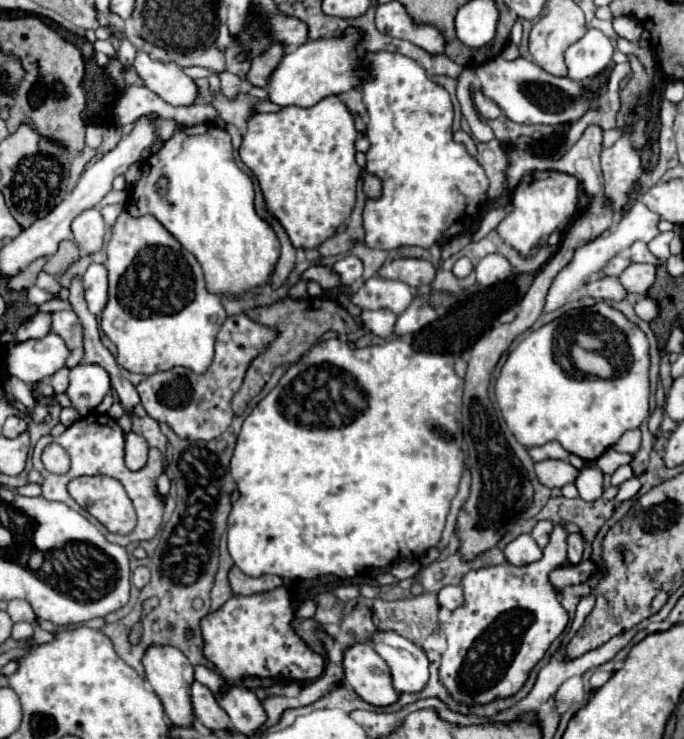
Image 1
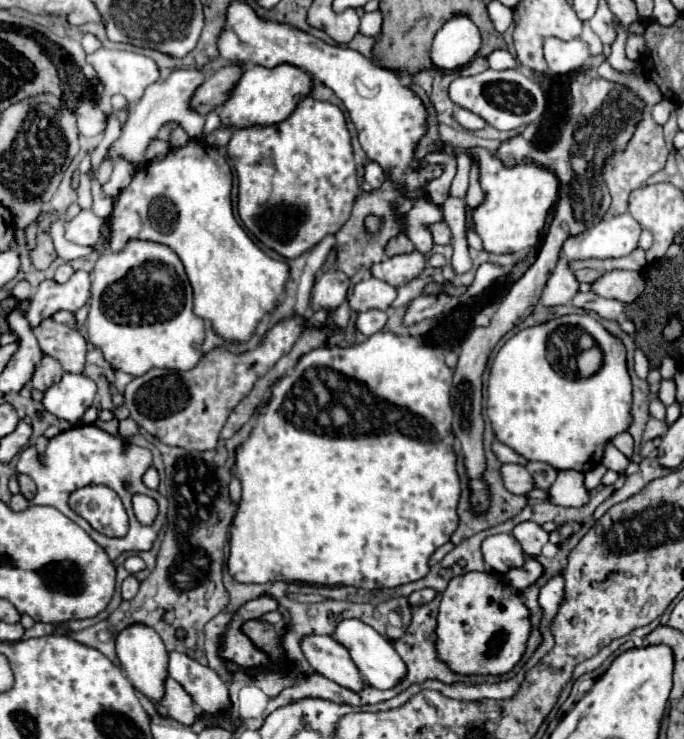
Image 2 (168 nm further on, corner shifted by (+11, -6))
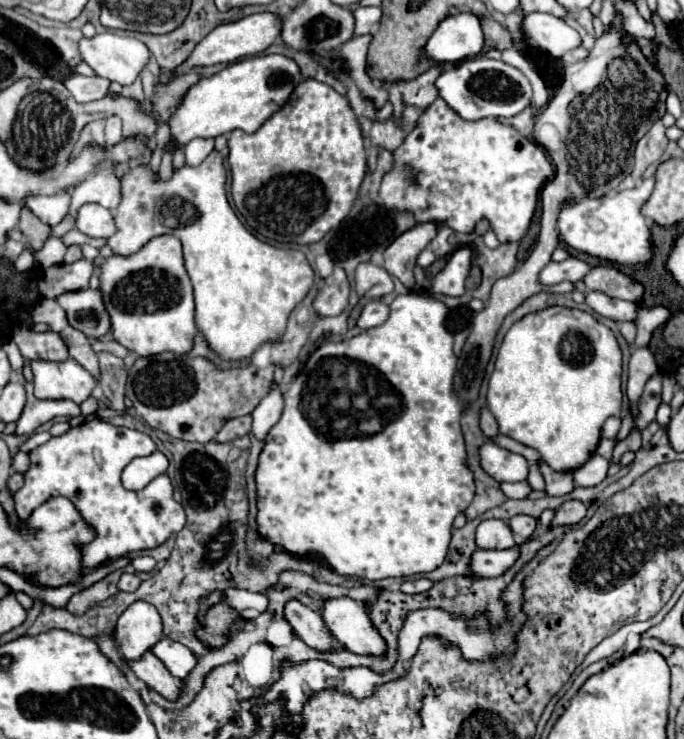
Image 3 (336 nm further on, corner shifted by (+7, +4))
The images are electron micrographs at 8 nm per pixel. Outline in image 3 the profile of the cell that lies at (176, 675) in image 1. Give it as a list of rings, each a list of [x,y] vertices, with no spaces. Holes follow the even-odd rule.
[[[144,600],[130,604],[118,618],[118,624],[114,630],[116,646],[120,648],[126,660],[140,658],[162,636],[164,634],[162,634],[160,614],[152,604]]]

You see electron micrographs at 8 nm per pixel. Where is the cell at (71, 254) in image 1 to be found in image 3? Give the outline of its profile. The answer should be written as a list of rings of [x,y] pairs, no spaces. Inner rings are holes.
[[[26,206],[22,208],[18,228],[20,228],[22,236],[28,240],[28,244],[32,246],[32,250],[36,250],[36,252],[44,246],[44,242],[50,236],[50,226],[44,224],[44,222],[40,222]]]

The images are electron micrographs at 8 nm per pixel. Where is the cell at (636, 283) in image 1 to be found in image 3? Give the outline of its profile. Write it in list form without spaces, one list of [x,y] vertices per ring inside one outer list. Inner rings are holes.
[[[596,266],[582,278],[588,290],[604,292],[612,298],[622,298],[630,302],[638,302],[642,298],[642,284],[618,272],[612,266]]]

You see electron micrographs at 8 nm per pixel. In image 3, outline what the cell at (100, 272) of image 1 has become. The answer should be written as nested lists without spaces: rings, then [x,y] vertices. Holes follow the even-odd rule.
[[[80,258],[74,264],[54,264],[44,270],[44,278],[38,282],[38,290],[44,298],[58,298],[64,292],[86,290],[94,266]]]

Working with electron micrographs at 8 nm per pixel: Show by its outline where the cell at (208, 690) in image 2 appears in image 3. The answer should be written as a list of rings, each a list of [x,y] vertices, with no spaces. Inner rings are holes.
[[[162,638],[160,642],[156,642],[156,646],[152,646],[150,652],[156,658],[160,658],[162,664],[168,668],[168,672],[176,678],[186,678],[198,660],[184,644],[172,642],[170,638]]]

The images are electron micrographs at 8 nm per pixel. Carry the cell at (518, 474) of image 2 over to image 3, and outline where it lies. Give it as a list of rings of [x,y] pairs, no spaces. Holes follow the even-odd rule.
[[[486,440],[478,448],[482,470],[496,478],[498,482],[522,482],[528,478],[528,462],[524,456],[498,448],[494,442]]]

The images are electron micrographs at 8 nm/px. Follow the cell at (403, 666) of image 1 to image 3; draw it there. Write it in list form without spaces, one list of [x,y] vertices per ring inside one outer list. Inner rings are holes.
[[[348,596],[326,598],[322,606],[322,620],[332,636],[356,654],[384,654],[386,642],[372,626],[364,604]]]

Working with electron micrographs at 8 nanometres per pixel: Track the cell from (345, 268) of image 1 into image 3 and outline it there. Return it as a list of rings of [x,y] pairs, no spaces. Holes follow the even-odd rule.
[[[340,266],[334,268],[332,276],[326,278],[324,290],[314,300],[314,310],[318,316],[338,316],[348,306],[350,284]]]

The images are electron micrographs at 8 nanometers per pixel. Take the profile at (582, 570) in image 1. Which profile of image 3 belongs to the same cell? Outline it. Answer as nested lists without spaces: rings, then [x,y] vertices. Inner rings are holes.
[[[518,548],[508,550],[476,550],[472,554],[470,570],[474,578],[494,578],[504,574],[518,558]]]

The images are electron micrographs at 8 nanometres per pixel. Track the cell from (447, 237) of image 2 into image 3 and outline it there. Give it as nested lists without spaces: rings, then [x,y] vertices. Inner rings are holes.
[[[416,224],[412,230],[406,230],[384,250],[384,268],[388,274],[396,276],[406,288],[414,288],[414,266],[418,254],[428,246],[428,242],[436,236],[434,224]]]

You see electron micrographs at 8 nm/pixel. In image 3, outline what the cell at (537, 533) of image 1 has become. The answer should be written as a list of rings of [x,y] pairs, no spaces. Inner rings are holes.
[[[516,516],[516,518],[510,518],[508,526],[518,538],[528,540],[532,536],[534,528],[536,528],[536,518],[532,518],[532,516]]]

